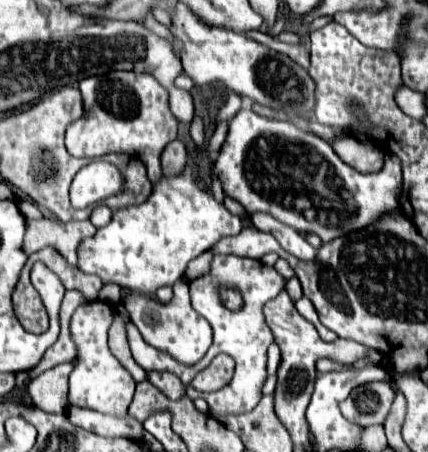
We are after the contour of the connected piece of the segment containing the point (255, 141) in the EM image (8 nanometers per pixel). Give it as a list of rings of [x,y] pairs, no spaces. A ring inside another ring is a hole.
[[[245,104],[229,122],[227,138],[211,174],[221,180],[225,196],[237,200],[249,214],[271,214],[299,234],[317,234],[323,242],[379,222],[399,206],[402,191],[397,156],[387,154],[381,172],[361,174],[347,166],[323,138],[291,122],[257,116],[251,104]]]

